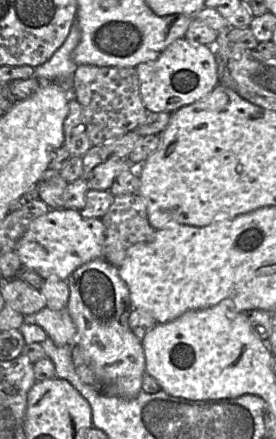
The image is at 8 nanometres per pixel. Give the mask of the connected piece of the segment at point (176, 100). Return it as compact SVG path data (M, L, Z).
M180 38L153 61L136 66L140 94L148 113L173 113L209 94L219 84L213 47Z

